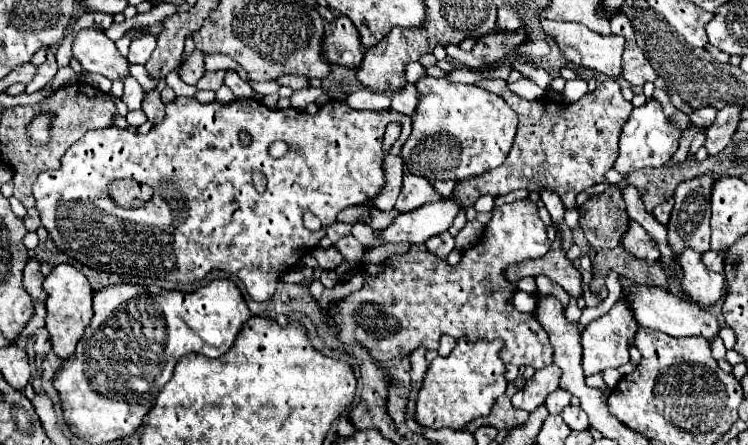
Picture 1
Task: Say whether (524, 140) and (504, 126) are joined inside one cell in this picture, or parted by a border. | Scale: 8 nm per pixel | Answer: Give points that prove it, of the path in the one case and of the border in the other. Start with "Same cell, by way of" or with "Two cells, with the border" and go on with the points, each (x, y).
Two cells, with the border (505, 161), (513, 146), (519, 124), (519, 116), (518, 113), (515, 113), (514, 109), (511, 109), (507, 101), (503, 99)

